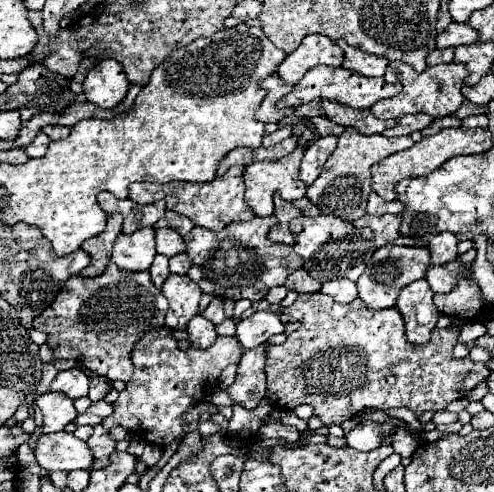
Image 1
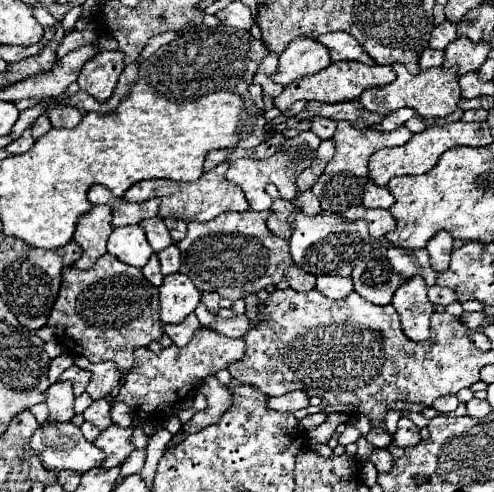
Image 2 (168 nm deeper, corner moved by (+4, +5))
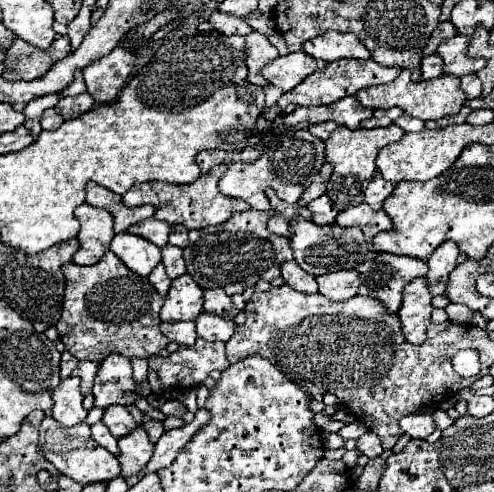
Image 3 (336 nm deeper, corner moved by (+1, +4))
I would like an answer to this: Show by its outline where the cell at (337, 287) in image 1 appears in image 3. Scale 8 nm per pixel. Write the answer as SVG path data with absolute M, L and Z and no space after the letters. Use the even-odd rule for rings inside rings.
M354 269L350 271L338 271L338 273L328 273L322 277L316 277L320 293L326 295L330 301L344 301L354 295L358 295L360 279Z

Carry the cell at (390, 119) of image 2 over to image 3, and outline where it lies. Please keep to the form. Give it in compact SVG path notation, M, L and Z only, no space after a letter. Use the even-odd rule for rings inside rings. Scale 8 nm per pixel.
M394 107L394 109L376 109L370 119L364 119L364 121L360 123L360 127L364 127L364 129L386 127L386 125L392 125L400 115L404 115L404 113L402 113L398 107Z

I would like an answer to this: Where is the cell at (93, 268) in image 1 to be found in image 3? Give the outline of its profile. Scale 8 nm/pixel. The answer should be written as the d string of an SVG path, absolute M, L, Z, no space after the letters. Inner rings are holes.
M88 203L76 207L74 215L80 221L80 233L78 233L80 249L78 253L74 253L72 261L76 265L94 265L102 259L102 255L110 247L110 241L114 237L112 229L114 219L106 209L90 207Z

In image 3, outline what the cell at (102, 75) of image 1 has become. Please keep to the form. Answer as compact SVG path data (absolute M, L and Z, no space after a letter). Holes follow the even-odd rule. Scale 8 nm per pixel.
M116 47L110 55L90 63L84 69L88 93L98 101L114 101L136 65L136 55L124 47Z

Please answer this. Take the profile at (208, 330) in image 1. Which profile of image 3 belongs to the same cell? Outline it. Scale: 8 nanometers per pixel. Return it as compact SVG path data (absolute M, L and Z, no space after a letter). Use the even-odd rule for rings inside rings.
M178 321L178 323L160 323L160 331L178 345L192 347L196 341L196 323L194 321Z

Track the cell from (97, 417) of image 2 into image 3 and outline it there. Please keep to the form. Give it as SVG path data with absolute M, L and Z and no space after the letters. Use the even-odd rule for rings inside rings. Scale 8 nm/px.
M110 405L104 413L102 423L110 429L110 433L116 439L132 433L138 427L138 421L128 413L128 409L124 405Z

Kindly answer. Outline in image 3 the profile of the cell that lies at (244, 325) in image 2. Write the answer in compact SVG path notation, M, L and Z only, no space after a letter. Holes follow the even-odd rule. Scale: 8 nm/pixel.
M200 313L196 319L196 335L206 341L228 341L234 335L236 325L218 315Z

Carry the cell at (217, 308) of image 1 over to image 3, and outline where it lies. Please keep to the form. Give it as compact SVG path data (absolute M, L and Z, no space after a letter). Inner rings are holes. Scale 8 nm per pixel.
M206 289L204 291L204 311L212 315L220 315L228 321L232 321L240 311L234 307L230 295L222 289Z

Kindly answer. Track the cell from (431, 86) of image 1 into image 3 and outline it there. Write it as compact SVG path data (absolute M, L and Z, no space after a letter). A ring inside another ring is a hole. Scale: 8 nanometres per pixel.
M402 69L402 73L392 81L392 83L386 83L386 85L374 85L374 87L366 87L366 89L360 89L356 93L356 99L364 105L364 107L370 107L370 109L390 109L390 107L400 107L406 115L412 115L412 117L418 117L422 121L428 121L428 119L442 119L446 115L456 115L460 111L460 107L464 105L466 101L466 95L464 91L460 89L460 77L456 75L440 75L438 79L430 79L430 81L418 81L414 83L410 79L410 71Z

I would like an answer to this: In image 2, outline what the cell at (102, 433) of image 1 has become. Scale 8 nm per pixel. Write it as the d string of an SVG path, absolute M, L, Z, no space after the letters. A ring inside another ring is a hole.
M111 424L95 438L93 444L105 452L105 460L103 460L105 468L113 468L117 464L123 464L123 460L135 450L129 444L131 432L133 432L133 428L119 428L119 426Z

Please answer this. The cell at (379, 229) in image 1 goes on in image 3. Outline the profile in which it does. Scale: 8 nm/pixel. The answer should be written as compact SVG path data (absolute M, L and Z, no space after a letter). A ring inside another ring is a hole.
M368 203L350 207L342 211L336 219L340 227L360 227L366 239L372 239L380 231L388 231L392 227L392 219L384 211L374 211Z

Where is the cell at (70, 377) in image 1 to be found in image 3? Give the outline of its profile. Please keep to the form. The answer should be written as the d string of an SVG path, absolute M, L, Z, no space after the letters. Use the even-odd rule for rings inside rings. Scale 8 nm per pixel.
M80 361L80 365L76 367L74 375L78 375L82 379L82 385L80 385L82 395L88 395L92 391L92 381L96 377L98 367L100 367L100 363L96 363L96 361Z

